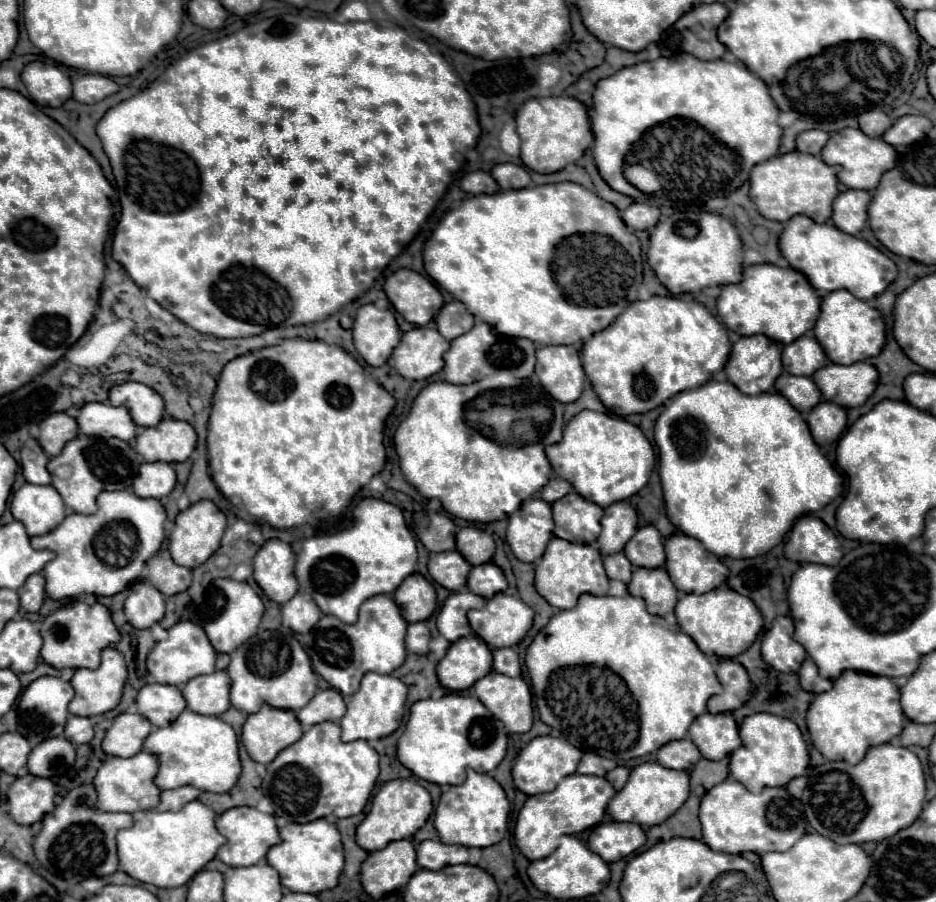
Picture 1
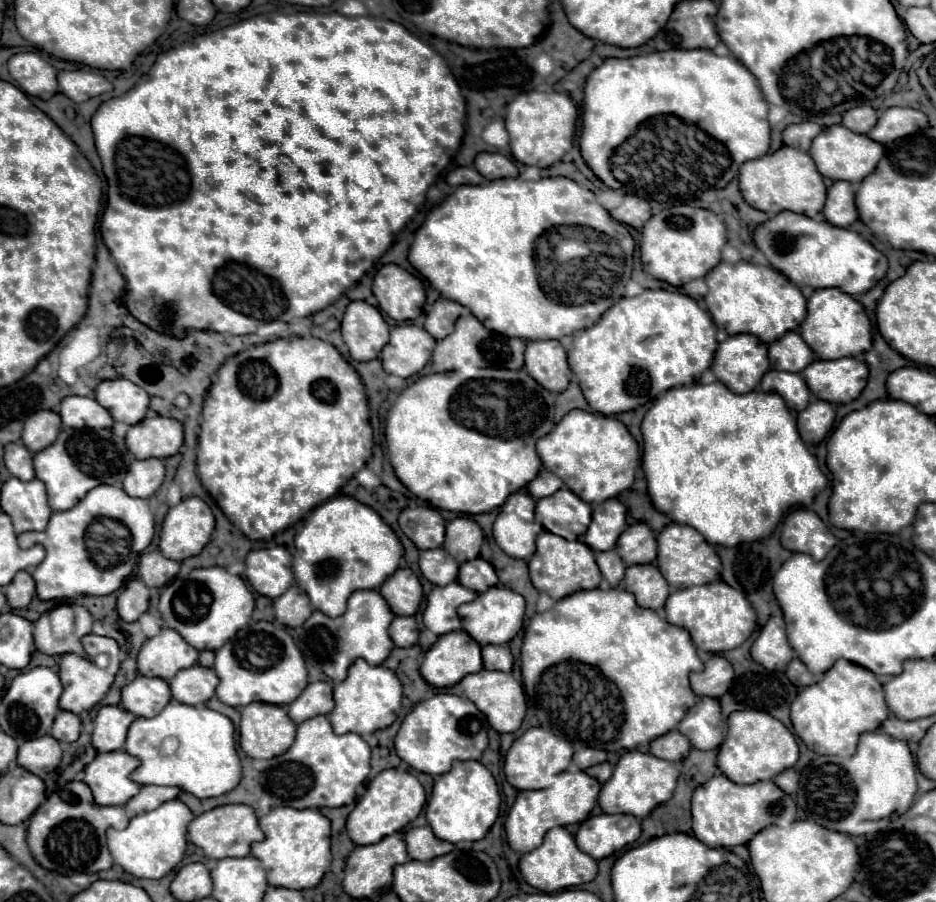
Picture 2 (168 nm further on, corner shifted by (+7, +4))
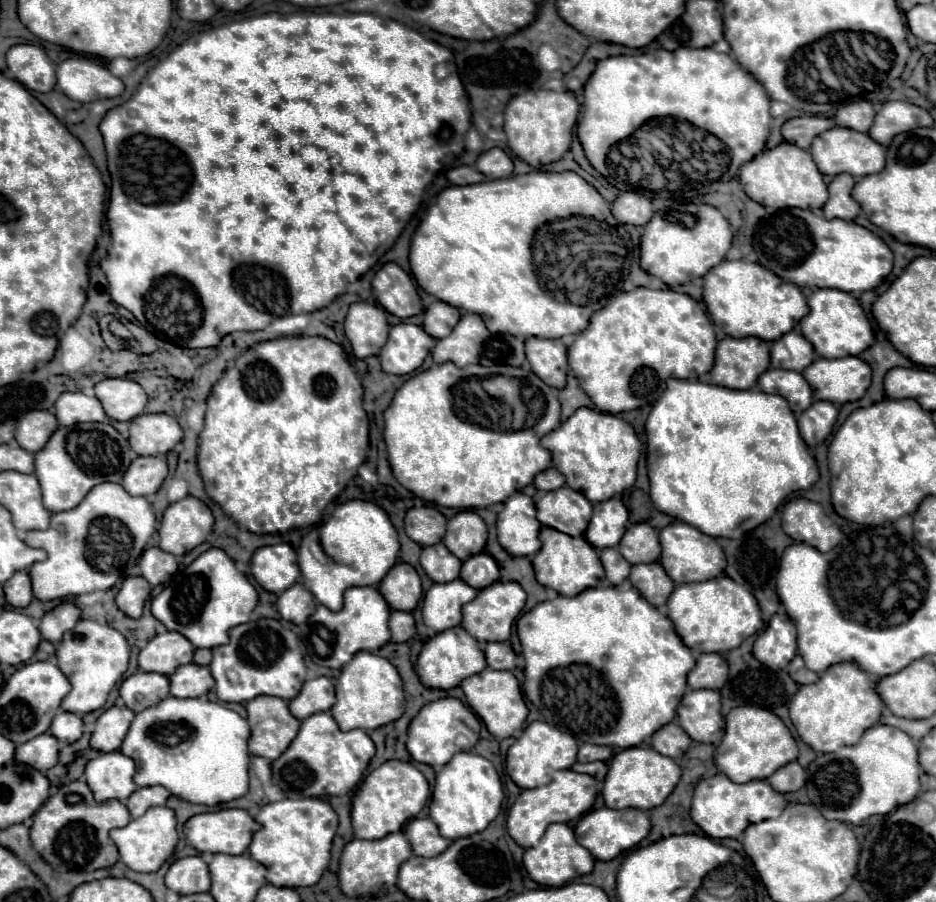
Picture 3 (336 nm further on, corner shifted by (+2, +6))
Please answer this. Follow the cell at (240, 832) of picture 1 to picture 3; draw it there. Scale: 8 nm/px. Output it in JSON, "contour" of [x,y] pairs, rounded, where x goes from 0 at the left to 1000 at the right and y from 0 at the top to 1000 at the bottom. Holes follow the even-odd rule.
{"contour":[[[235,897],[229,901],[207,904],[197,915],[197,926],[201,935],[212,941],[214,946],[244,946],[244,948],[259,948],[265,943],[269,926],[278,919],[271,906],[261,897]]]}

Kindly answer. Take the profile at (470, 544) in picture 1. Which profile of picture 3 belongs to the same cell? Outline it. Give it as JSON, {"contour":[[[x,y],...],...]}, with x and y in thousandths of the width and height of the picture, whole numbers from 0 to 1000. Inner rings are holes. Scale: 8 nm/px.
{"contour":[[[494,567],[479,578],[474,604],[491,622],[498,622],[504,615],[515,613],[519,598],[521,598],[521,586],[515,573],[509,571],[506,567]]]}

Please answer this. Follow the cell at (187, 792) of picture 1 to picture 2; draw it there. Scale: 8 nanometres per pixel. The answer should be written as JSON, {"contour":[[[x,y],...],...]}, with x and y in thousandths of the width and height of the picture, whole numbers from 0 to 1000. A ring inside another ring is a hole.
{"contour":[[[153,870],[151,877],[138,886],[136,895],[144,901],[144,904],[151,904],[151,901],[157,901],[157,899],[163,899],[168,897],[172,890],[176,888],[183,888],[189,884],[193,875],[189,873],[170,873],[170,870]]]}

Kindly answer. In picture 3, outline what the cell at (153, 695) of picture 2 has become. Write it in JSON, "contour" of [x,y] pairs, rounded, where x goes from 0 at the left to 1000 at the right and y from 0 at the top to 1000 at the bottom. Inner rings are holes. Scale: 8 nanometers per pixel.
{"contour":[[[147,744],[132,753],[128,762],[128,773],[137,786],[150,790],[160,782],[169,782],[173,773],[182,771],[182,755],[177,748],[171,746],[156,746]]]}

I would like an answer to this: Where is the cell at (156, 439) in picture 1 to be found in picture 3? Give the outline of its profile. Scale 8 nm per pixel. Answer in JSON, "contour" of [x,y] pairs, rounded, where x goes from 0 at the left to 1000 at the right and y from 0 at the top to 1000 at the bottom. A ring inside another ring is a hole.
{"contour":[[[154,458],[139,467],[137,489],[147,504],[177,504],[194,489],[194,476],[182,460]]]}

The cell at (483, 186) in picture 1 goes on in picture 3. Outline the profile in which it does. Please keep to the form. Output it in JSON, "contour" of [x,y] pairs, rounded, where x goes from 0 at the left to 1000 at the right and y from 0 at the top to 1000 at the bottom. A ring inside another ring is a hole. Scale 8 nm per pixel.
{"contour":[[[491,183],[491,185],[485,185],[476,192],[479,201],[483,205],[502,205],[502,203],[515,203],[519,196],[515,192],[511,192],[511,187],[502,185],[502,183]]]}

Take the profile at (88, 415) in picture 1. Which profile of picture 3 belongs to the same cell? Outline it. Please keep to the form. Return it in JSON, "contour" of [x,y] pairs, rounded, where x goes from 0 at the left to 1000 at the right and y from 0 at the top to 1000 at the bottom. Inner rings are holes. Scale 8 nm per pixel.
{"contour":[[[66,436],[58,447],[64,471],[81,471],[88,467],[115,467],[109,447],[90,436]]]}

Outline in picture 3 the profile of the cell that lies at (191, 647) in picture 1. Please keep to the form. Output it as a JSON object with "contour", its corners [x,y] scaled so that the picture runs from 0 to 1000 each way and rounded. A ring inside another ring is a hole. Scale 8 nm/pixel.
{"contour":[[[177,700],[173,704],[167,704],[158,711],[158,715],[147,726],[147,737],[152,744],[173,746],[179,748],[186,746],[192,737],[201,737],[207,731],[207,717],[199,706],[186,700]]]}

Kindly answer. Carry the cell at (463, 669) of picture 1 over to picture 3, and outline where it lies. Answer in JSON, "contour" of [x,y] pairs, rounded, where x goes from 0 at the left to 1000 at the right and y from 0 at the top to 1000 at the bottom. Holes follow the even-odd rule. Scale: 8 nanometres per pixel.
{"contour":[[[494,695],[476,697],[472,702],[468,702],[466,706],[457,708],[455,715],[451,717],[451,722],[447,726],[447,735],[444,735],[444,744],[451,753],[451,757],[455,762],[466,762],[466,764],[483,764],[487,759],[491,759],[494,753],[498,753],[506,746],[513,746],[515,742],[519,742],[515,715],[511,711],[506,711],[506,706],[502,706],[502,702],[498,702]]]}

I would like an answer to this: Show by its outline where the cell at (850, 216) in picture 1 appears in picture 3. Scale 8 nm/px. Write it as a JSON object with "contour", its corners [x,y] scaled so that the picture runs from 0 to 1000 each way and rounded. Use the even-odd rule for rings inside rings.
{"contour":[[[897,192],[891,196],[891,201],[885,205],[887,221],[880,227],[880,241],[882,243],[902,243],[902,245],[912,245],[915,238],[919,236],[919,227],[910,221],[910,210],[912,210],[912,198],[906,192]]]}

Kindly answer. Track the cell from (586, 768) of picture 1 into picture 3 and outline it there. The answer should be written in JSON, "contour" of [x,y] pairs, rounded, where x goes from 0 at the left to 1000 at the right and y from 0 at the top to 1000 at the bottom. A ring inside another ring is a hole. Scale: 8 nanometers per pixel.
{"contour":[[[624,824],[618,833],[618,844],[620,846],[630,846],[630,844],[650,844],[656,837],[654,828],[641,828],[641,826],[630,826]]]}

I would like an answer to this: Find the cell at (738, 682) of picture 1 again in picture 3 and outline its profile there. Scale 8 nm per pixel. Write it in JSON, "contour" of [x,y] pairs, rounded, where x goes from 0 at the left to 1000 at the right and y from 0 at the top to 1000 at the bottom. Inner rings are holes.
{"contour":[[[748,726],[744,739],[735,746],[735,759],[739,759],[739,764],[771,764],[778,755],[778,744],[778,733],[771,726]]]}

